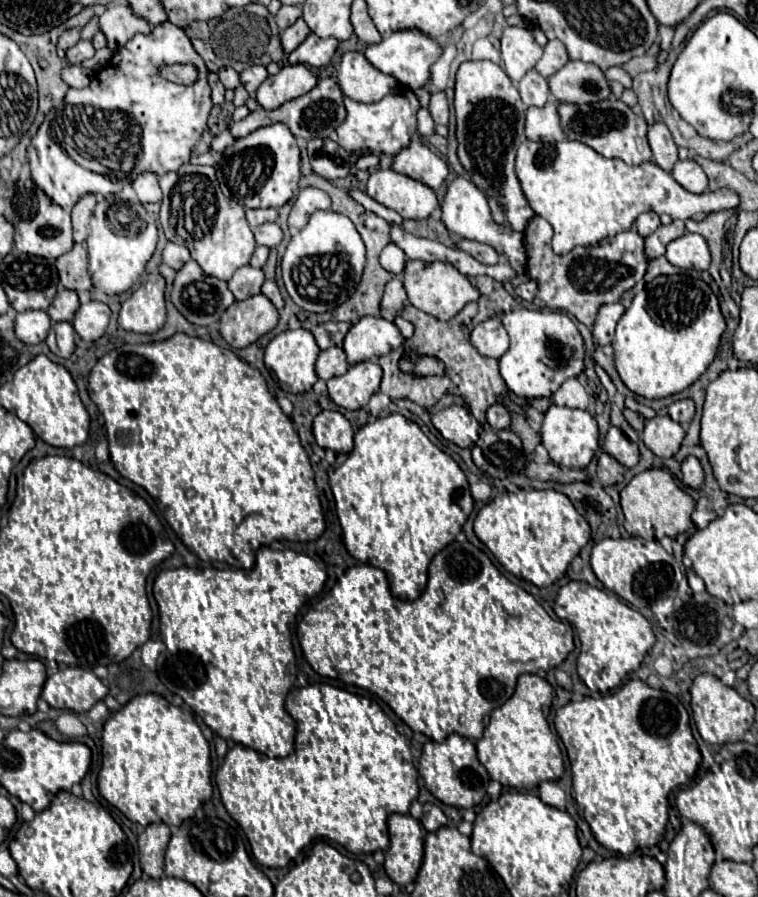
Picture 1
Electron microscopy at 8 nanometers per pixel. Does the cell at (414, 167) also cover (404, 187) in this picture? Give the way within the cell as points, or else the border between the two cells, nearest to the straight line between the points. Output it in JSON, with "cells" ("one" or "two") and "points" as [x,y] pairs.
{"cells":"two","points":[[390,168],[400,174],[404,174],[404,176],[418,180],[418,182],[426,184],[428,188],[438,192]]}

